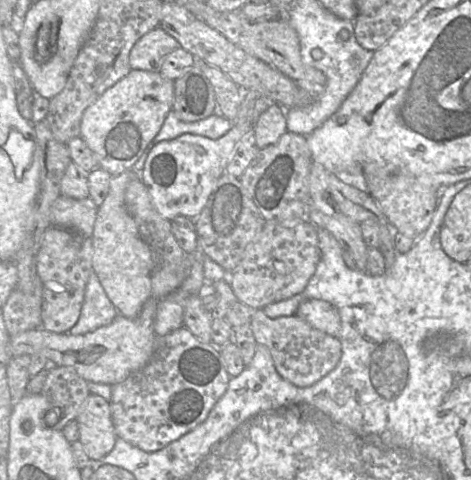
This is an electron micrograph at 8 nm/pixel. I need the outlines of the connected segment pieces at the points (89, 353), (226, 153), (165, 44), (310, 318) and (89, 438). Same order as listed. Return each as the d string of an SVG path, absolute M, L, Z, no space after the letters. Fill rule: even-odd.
M151 297L143 304L136 318L118 314L110 324L82 335L55 333L37 328L10 336L11 355L42 355L49 360L50 365L72 368L87 382L113 386L141 370L151 359L157 339L154 318L158 302L158 298Z
M234 123L231 129L218 139L185 133L156 144L149 152L140 173L156 211L169 221L178 216L197 218L216 183L226 174L226 166L236 146L252 132L254 133L254 123Z
M163 28L155 29L143 35L132 47L129 55L131 69L158 72L164 58L174 49L179 48L179 42Z
M307 299L300 303L295 315L313 328L333 337L339 337L340 315L330 303L320 299Z
M90 394L77 417L79 441L91 460L100 460L114 447L117 435L111 417L110 401Z

